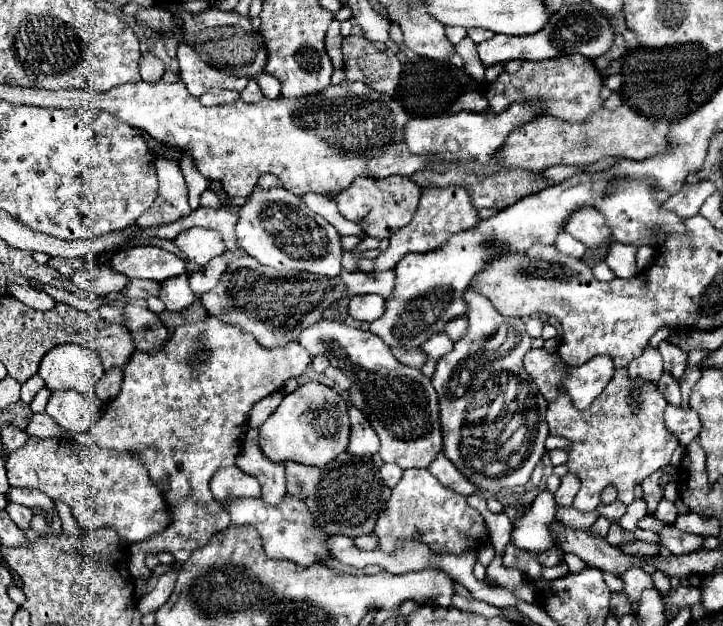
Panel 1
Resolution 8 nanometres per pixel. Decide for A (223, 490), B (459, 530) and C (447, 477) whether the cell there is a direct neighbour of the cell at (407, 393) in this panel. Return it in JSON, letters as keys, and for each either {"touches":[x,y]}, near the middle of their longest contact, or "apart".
{"A":"apart","B":{"touches":[415,467]},"C":{"touches":[433,459]}}

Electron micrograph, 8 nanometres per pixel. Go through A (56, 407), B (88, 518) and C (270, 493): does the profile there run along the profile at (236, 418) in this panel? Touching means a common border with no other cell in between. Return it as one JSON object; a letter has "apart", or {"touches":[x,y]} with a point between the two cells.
{"A":{"touches":[93,425]},"B":{"touches":[148,475]},"C":{"touches":[238,452]}}

